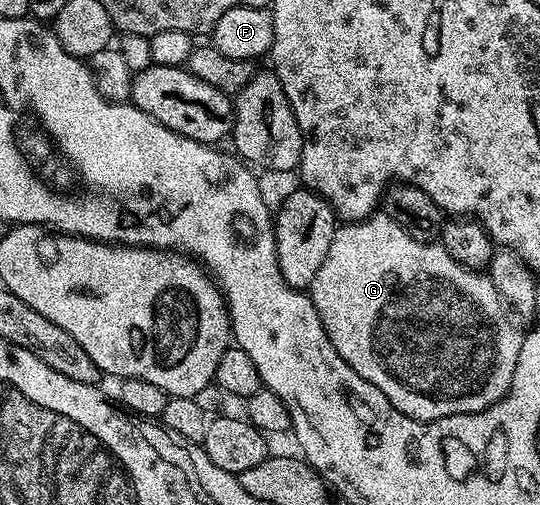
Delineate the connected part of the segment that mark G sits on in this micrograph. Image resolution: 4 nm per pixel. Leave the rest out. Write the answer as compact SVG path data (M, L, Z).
M384 213L338 226L307 294L339 357L407 417L432 421L475 413L498 403L509 391L522 332L488 274L451 261L440 242L420 243Z

